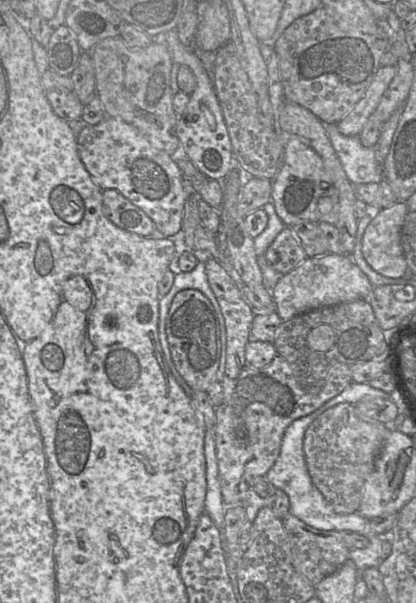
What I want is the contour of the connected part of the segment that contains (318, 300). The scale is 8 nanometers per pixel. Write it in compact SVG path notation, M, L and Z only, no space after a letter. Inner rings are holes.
M328 252L322 256L308 257L298 267L283 275L271 294L277 305L278 315L285 322L315 309L368 300L373 288L368 277L351 259L351 254Z

